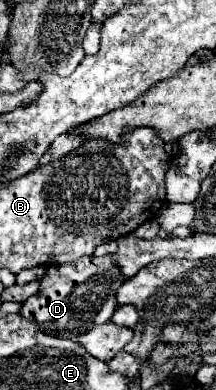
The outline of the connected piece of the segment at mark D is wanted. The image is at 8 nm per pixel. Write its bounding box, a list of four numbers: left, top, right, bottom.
[19,257,125,341]

